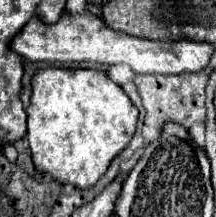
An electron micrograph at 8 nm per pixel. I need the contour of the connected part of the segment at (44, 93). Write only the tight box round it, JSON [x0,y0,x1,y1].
[26,68,138,188]

